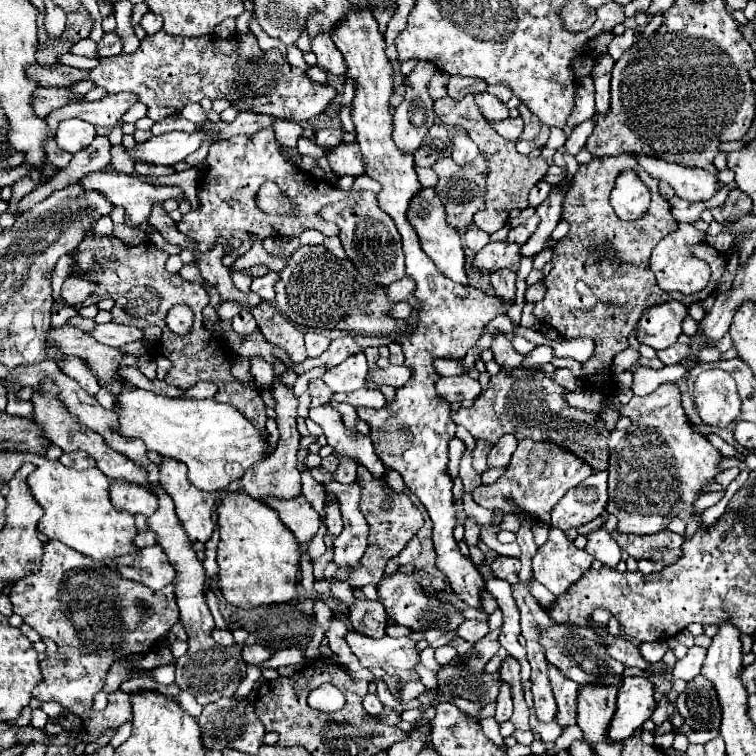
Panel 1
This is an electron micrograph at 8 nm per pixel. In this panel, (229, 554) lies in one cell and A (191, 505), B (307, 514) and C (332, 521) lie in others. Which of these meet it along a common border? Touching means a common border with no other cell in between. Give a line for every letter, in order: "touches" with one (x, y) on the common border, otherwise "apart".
A: touches (214, 508)
B: touches (281, 521)
C: apart

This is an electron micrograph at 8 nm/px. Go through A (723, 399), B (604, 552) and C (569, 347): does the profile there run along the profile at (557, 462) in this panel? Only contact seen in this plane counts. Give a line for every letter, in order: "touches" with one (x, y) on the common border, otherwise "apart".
A: apart
B: apart
C: apart

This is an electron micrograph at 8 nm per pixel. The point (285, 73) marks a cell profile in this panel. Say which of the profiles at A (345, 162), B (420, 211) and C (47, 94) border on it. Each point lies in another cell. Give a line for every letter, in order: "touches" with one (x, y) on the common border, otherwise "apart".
A: apart
B: apart
C: touches (54, 85)

